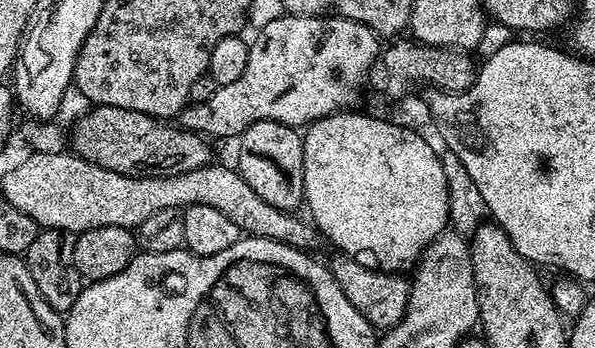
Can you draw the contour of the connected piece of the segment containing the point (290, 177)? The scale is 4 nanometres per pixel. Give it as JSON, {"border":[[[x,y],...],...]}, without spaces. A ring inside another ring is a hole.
{"border":[[[256,122],[244,130],[238,144],[238,164],[236,170],[272,206],[284,212],[293,213],[301,209],[304,204],[302,187],[304,186],[304,174],[302,163],[304,162],[304,146],[302,145],[303,133],[297,128],[288,126],[284,122]]]}

